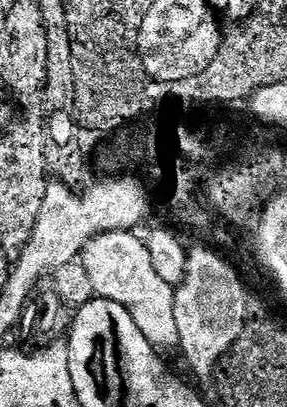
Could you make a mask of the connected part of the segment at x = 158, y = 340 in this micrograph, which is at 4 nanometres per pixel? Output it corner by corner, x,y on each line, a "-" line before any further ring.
134,231
104,232
102,236
88,242
81,253
81,261
89,272
95,296
101,300
112,300
125,310
137,322
137,330
145,334
147,341
156,349
179,347
177,332
177,314
175,313
175,288
157,270
149,258
146,243
135,237

